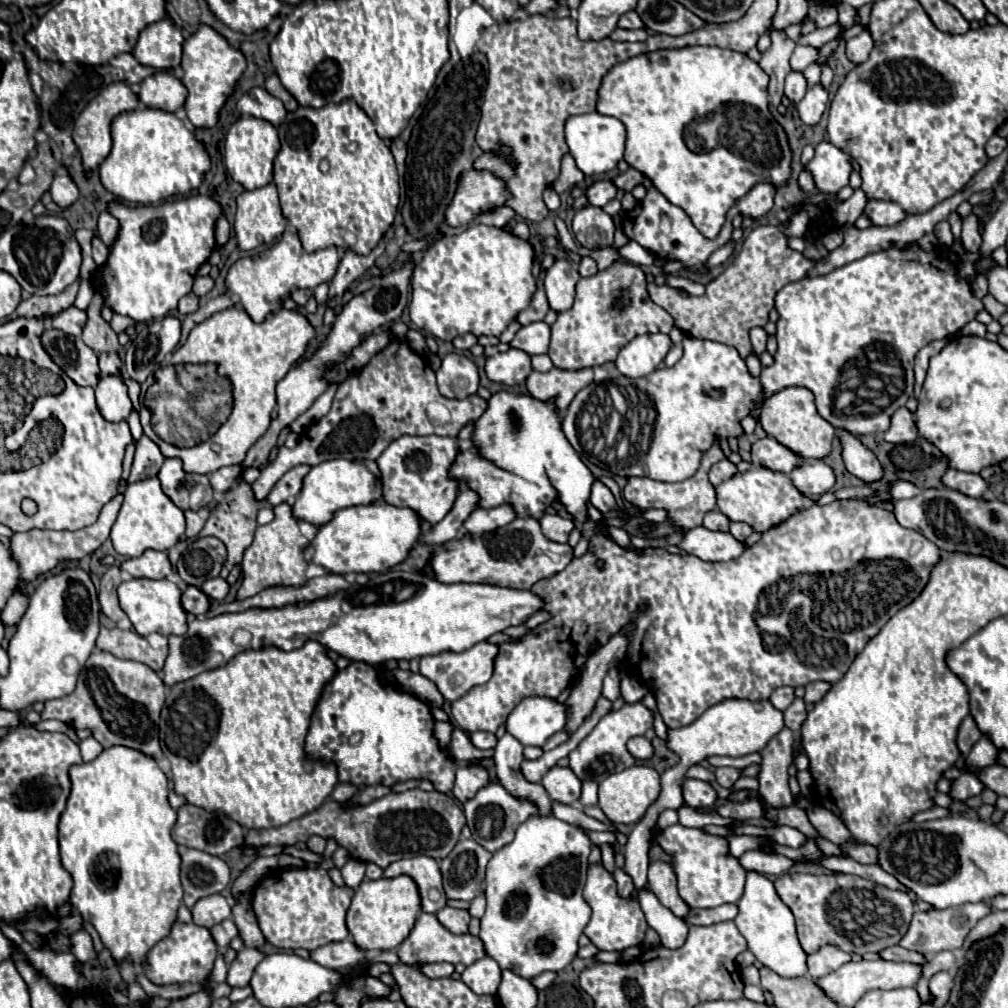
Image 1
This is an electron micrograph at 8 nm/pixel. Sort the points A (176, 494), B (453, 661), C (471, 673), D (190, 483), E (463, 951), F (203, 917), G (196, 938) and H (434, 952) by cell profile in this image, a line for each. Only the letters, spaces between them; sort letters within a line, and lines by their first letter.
A D
B C
E H
F
G

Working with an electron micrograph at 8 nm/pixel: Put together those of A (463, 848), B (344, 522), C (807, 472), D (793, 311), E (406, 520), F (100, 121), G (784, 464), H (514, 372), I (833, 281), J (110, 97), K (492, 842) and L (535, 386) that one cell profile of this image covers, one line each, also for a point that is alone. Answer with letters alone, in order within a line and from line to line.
A
B E
C
D I
F J
G
H
K
L

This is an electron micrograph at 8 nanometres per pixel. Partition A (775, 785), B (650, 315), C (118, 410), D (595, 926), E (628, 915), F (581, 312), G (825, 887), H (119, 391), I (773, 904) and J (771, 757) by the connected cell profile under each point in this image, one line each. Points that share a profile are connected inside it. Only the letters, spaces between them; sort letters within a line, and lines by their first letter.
A J
B F
C H
D E
G
I

